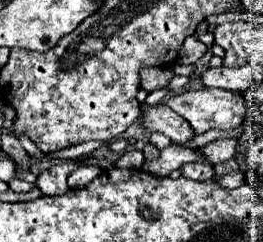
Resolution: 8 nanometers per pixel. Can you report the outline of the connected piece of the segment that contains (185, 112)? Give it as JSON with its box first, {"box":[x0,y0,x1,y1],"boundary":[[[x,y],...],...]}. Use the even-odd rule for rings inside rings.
{"box":[165,89,245,133],"boundary":[[[225,89],[183,91],[167,99],[165,105],[181,115],[195,133],[205,133],[209,129],[231,131],[241,125],[245,113],[243,95]]]}

